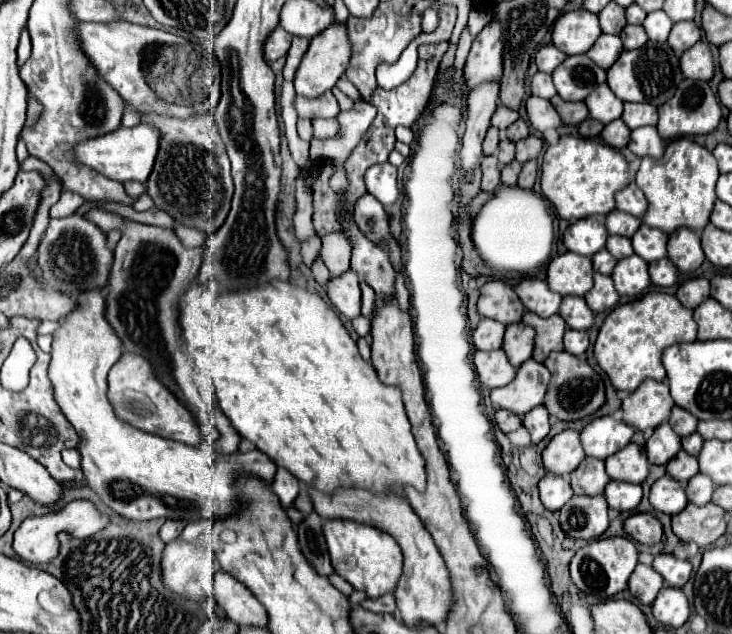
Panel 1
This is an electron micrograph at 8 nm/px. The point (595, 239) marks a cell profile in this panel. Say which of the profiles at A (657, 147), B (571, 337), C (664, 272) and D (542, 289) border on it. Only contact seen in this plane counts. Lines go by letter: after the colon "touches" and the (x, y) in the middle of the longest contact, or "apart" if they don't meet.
A: apart
B: apart
C: apart
D: apart

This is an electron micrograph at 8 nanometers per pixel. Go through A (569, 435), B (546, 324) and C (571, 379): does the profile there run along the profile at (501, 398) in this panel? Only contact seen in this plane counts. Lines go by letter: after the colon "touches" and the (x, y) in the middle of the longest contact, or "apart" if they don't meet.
A: apart
B: touches (537, 360)
C: touches (549, 381)

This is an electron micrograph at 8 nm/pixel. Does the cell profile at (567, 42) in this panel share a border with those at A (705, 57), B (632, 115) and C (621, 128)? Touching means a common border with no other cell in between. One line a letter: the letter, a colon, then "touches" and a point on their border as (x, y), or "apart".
A: apart
B: apart
C: apart

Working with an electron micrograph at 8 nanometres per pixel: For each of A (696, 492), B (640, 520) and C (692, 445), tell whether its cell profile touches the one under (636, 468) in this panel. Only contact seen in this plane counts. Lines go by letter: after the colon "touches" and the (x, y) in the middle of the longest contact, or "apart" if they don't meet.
A: apart
B: apart
C: apart

